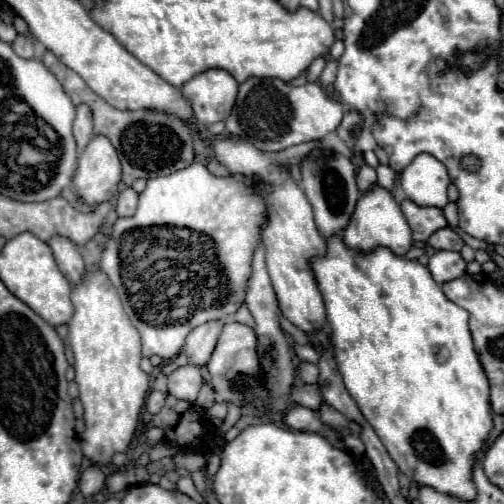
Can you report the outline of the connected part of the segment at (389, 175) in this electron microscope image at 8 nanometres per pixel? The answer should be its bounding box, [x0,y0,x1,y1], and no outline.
[376,166,398,190]

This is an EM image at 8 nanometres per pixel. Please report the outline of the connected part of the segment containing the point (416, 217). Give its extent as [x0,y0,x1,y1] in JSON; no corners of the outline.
[400,200,448,242]

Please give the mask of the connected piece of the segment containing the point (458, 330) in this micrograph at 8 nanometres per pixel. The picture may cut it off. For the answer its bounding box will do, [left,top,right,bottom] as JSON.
[310,234,492,500]

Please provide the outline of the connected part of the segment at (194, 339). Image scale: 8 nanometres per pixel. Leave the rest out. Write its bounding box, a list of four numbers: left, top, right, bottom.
[184,320,222,366]

